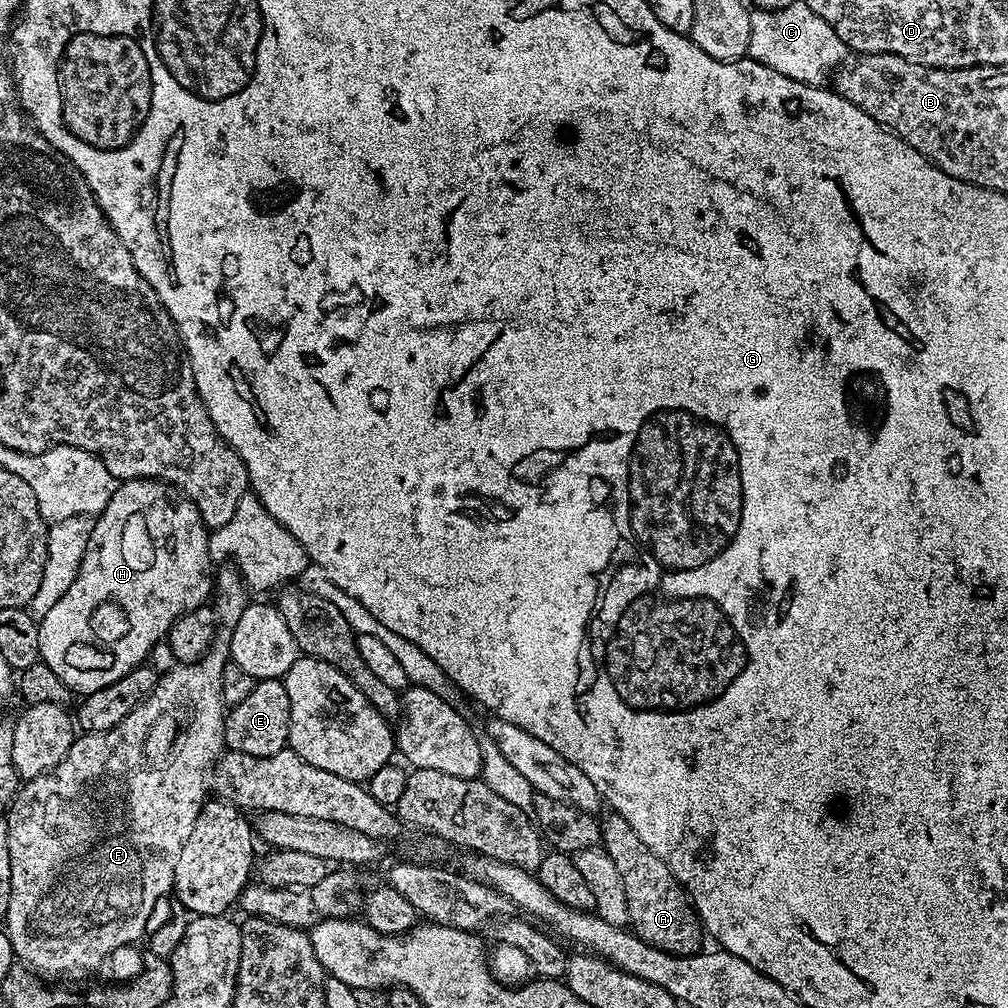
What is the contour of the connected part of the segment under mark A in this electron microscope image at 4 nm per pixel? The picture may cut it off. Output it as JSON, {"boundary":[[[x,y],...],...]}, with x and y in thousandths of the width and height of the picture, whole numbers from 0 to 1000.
{"boundary":[[[603,804],[595,813],[595,831],[597,840],[605,851],[609,851],[609,859],[613,859],[613,868],[617,870],[617,879],[621,879],[621,899],[623,900],[623,917],[626,924],[642,937],[648,937],[658,944],[667,948],[688,948],[695,943],[700,926],[694,911],[687,900],[683,886],[675,880],[671,868],[661,859],[633,827],[629,827],[629,819],[621,815],[613,807]]]}

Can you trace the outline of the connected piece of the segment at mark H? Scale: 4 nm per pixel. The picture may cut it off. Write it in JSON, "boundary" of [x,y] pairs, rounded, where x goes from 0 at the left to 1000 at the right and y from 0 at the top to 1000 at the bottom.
{"boundary":[[[154,474],[124,476],[116,479],[114,490],[109,494],[109,498],[105,498],[102,508],[94,513],[93,517],[89,536],[85,541],[84,552],[81,554],[80,563],[77,565],[76,572],[73,573],[72,580],[39,616],[40,655],[46,661],[50,661],[50,665],[54,665],[54,669],[58,669],[58,673],[62,673],[63,680],[75,688],[101,685],[101,681],[109,681],[109,677],[117,677],[117,673],[121,673],[121,669],[140,662],[146,656],[143,654],[151,647],[151,639],[157,638],[158,635],[160,638],[166,632],[172,617],[183,607],[203,602],[212,587],[212,557],[206,545],[208,525],[204,523],[202,516],[198,513],[193,498],[188,496],[171,481]]]}

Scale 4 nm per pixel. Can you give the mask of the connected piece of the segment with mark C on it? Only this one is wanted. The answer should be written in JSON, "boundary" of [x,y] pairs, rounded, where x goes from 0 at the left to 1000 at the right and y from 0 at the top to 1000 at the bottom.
{"boundary":[[[791,6],[780,10],[768,10],[747,15],[745,59],[780,73],[792,81],[817,81],[826,74],[827,65],[833,65],[842,59],[843,50],[827,34],[819,18],[810,16],[801,6]]]}

